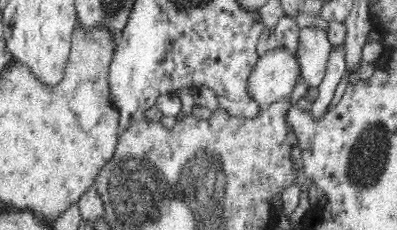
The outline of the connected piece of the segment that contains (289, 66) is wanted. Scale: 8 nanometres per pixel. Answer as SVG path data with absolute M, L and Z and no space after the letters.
M279 47L258 57L247 83L250 97L261 106L288 99L302 75L298 60L297 55Z

